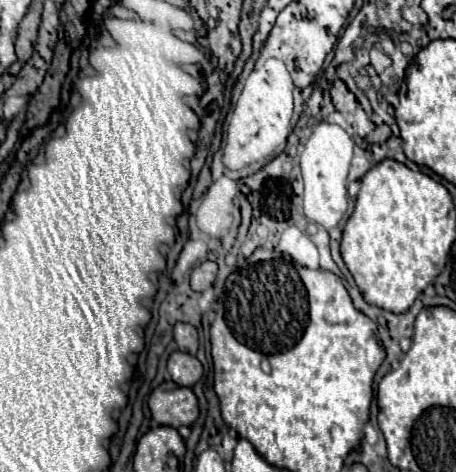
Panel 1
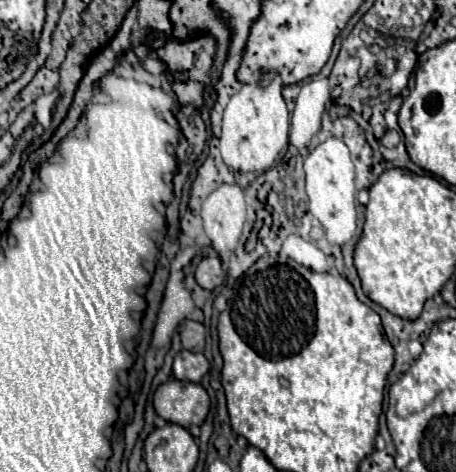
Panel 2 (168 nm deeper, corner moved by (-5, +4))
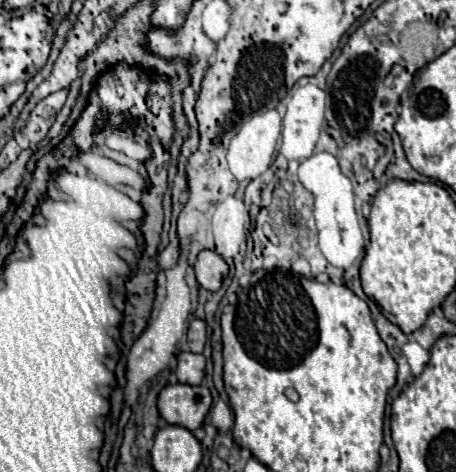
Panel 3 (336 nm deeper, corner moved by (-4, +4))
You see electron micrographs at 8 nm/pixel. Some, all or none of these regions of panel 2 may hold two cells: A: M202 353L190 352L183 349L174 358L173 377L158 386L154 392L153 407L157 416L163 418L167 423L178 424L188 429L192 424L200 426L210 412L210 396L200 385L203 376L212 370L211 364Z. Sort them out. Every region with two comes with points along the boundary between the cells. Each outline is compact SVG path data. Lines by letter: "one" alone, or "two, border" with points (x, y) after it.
A: two, border (173, 377), (186, 380), (199, 383)

